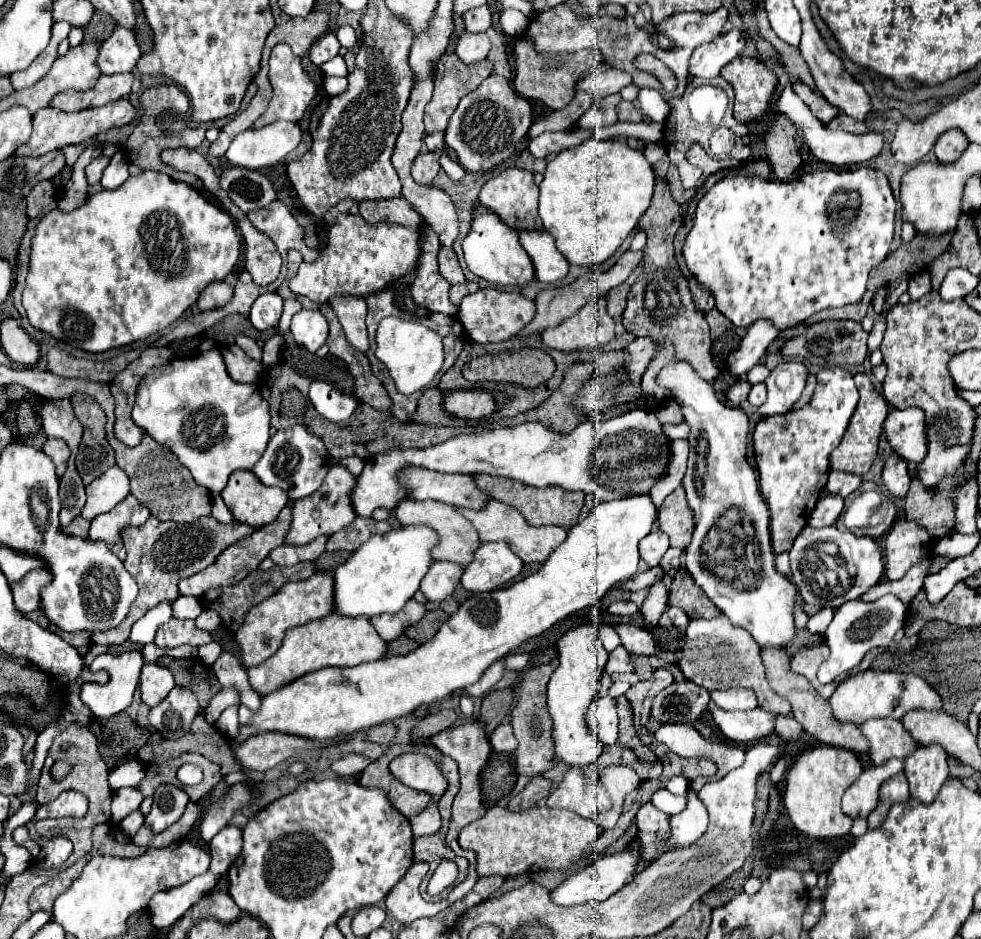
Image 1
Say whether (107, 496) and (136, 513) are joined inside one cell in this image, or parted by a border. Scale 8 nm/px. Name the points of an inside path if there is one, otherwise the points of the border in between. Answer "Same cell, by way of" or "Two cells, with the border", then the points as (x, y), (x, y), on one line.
Two cells, with the border (90, 522), (97, 515), (107, 513), (107, 511), (113, 509), (115, 505), (124, 501), (130, 494)

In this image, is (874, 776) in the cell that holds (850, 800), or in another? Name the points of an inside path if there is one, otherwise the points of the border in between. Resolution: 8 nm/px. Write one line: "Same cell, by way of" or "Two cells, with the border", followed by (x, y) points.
Same cell, by way of (864, 793)

